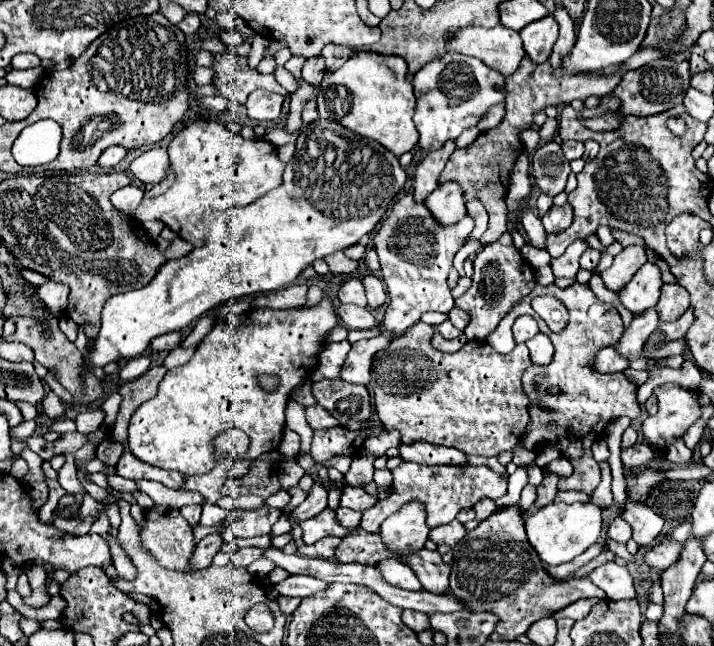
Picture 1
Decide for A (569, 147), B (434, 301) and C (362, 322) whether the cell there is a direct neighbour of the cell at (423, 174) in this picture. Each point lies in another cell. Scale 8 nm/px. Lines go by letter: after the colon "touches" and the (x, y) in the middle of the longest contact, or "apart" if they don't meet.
A: apart
B: touches (415, 199)
C: apart

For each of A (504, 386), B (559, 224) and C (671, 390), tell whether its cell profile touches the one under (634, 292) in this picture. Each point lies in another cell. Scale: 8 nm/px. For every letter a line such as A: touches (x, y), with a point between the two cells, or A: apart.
A: apart
B: apart
C: apart

